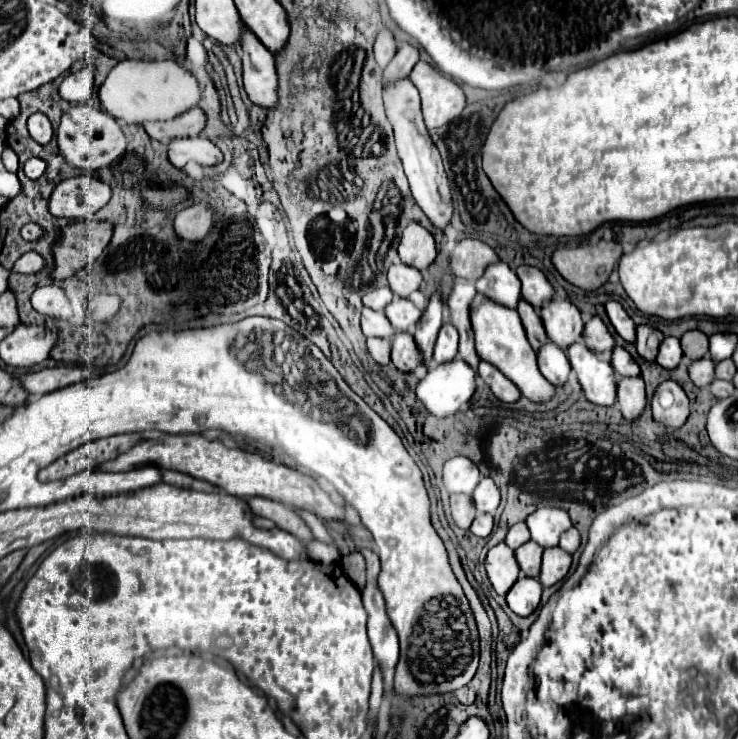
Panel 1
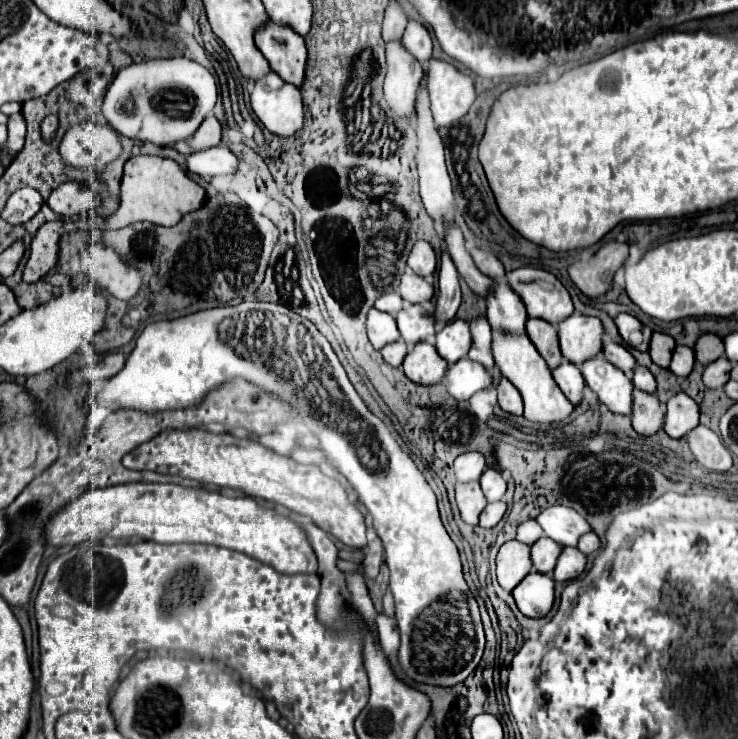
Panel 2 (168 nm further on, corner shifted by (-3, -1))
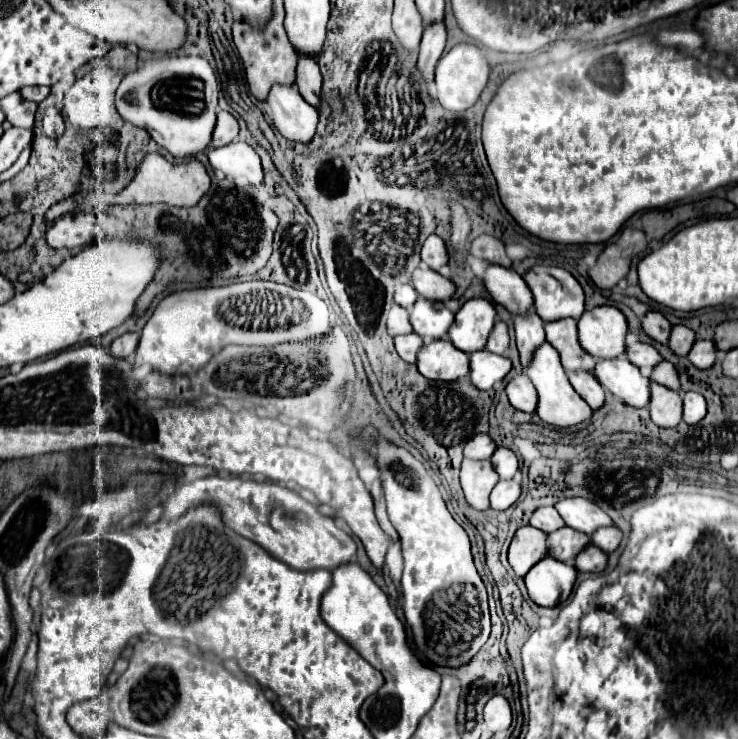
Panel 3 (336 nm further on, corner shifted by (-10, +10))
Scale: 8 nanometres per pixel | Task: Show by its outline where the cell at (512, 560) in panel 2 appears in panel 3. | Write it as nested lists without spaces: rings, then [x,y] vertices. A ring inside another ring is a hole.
[[[524,525],[516,531],[516,535],[510,543],[508,561],[520,577],[524,577],[540,559],[544,559],[548,555],[546,537],[548,535],[544,531],[532,527],[532,525]]]

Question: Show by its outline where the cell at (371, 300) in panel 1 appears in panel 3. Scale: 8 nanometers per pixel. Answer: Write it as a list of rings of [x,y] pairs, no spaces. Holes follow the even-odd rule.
[[[400,285],[400,287],[396,287],[394,301],[396,301],[398,305],[410,309],[410,307],[416,303],[416,297],[418,297],[418,293],[416,293],[416,289],[414,289],[412,285]]]

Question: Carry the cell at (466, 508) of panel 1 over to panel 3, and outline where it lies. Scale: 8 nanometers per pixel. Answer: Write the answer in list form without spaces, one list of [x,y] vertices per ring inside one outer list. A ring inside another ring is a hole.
[[[466,459],[462,461],[460,469],[460,483],[466,495],[466,501],[474,509],[488,509],[490,507],[490,491],[498,483],[498,475],[492,469],[490,461],[472,461]]]

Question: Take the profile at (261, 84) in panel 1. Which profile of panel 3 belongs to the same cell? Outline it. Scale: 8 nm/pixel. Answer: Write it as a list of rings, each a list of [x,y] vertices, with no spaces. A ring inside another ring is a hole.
[[[274,85],[266,111],[274,123],[274,127],[290,141],[308,145],[316,135],[318,111],[300,97],[298,89],[286,85]]]

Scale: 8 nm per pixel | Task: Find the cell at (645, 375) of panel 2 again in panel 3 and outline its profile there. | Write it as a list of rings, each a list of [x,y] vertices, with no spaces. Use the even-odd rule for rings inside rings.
[[[662,361],[650,375],[656,383],[668,387],[668,389],[674,389],[674,391],[680,391],[680,377],[676,373],[676,367],[670,363],[670,361]]]

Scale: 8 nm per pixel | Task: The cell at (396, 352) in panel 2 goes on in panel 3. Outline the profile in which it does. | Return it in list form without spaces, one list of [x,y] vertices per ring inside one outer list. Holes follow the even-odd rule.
[[[416,333],[398,335],[398,337],[394,337],[394,343],[396,343],[398,355],[408,363],[416,363],[416,353],[424,347],[424,339]]]

